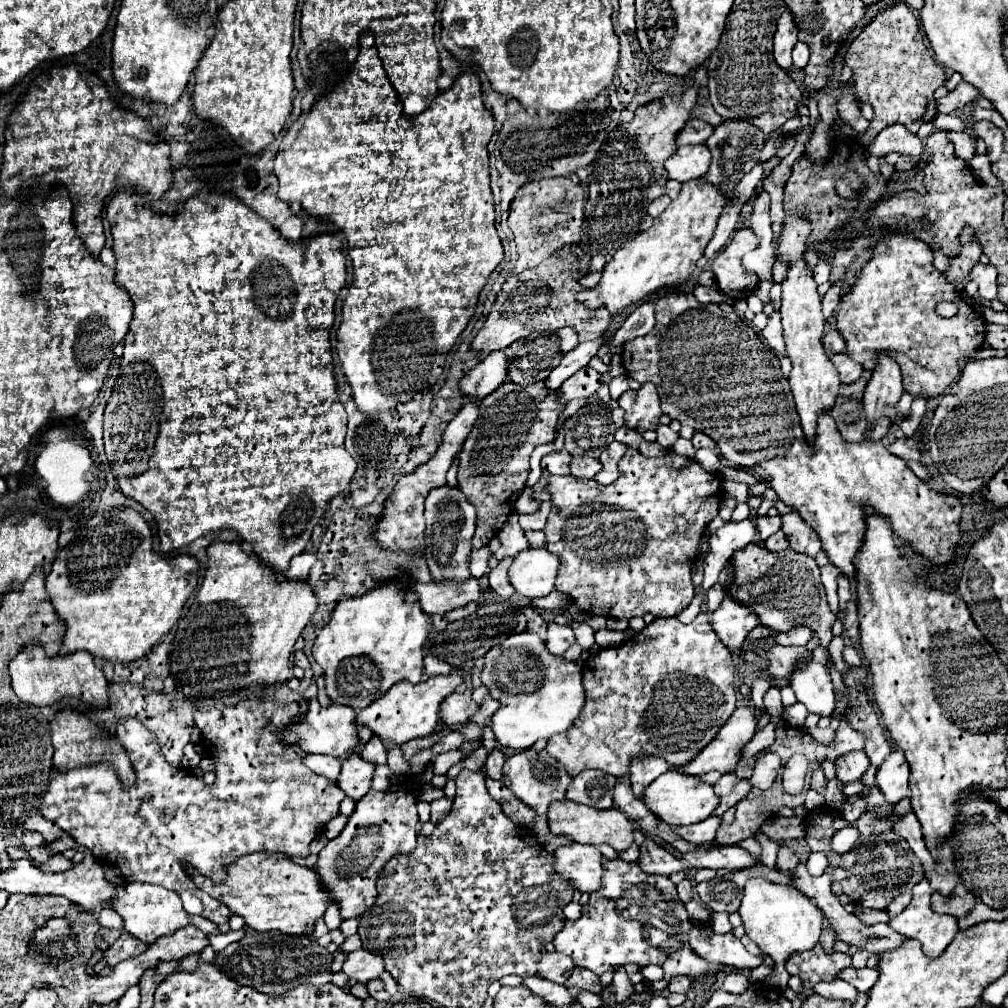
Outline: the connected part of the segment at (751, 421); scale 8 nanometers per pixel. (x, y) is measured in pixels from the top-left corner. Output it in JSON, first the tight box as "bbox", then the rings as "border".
{"bbox":[621,293,961,579],"border":[[[669,293],[669,295],[661,297],[661,299],[655,303],[655,319],[657,319],[657,323],[655,323],[655,327],[653,327],[647,335],[637,337],[637,339],[631,339],[631,341],[627,341],[627,343],[623,345],[623,357],[621,357],[621,359],[623,359],[623,367],[625,367],[627,375],[629,375],[631,379],[639,381],[639,383],[649,383],[649,381],[655,383],[655,385],[657,385],[657,391],[659,391],[659,397],[661,397],[661,409],[663,409],[663,413],[667,413],[671,419],[677,419],[681,425],[691,425],[695,431],[709,435],[709,437],[719,445],[721,455],[723,455],[731,465],[743,467],[743,469],[751,469],[751,471],[755,471],[755,477],[757,477],[757,479],[767,481],[767,483],[775,489],[775,493],[779,495],[779,499],[781,499],[785,505],[789,505],[791,509],[795,509],[795,511],[799,513],[799,517],[819,535],[821,545],[823,545],[823,551],[827,553],[827,557],[831,559],[831,563],[833,563],[845,577],[849,577],[849,579],[855,577],[853,559],[855,559],[855,555],[857,555],[861,543],[863,543],[863,535],[865,535],[865,531],[867,531],[867,523],[865,523],[865,517],[867,517],[867,515],[865,515],[865,507],[867,507],[867,505],[869,505],[871,509],[875,509],[877,515],[889,519],[889,521],[891,521],[891,527],[893,527],[893,533],[895,533],[901,541],[913,545],[913,547],[911,547],[913,553],[923,555],[923,557],[931,563],[933,569],[947,567],[949,563],[955,561],[955,549],[957,549],[959,541],[961,541],[961,527],[959,527],[959,523],[961,523],[961,501],[959,501],[957,497],[953,497],[953,495],[947,495],[947,493],[939,493],[939,491],[929,489],[919,477],[915,477],[915,473],[907,467],[907,463],[905,463],[903,459],[891,455],[891,453],[883,447],[881,441],[861,441],[861,443],[847,443],[847,441],[843,441],[843,437],[841,437],[839,431],[837,431],[837,425],[835,425],[833,417],[827,415],[827,413],[819,417],[817,441],[815,441],[813,445],[809,445],[809,443],[805,441],[805,437],[803,437],[803,431],[801,431],[801,423],[799,423],[799,415],[797,415],[795,405],[793,405],[793,395],[791,395],[791,391],[789,391],[789,383],[787,383],[787,379],[783,377],[783,373],[781,373],[781,369],[779,369],[779,359],[775,357],[775,353],[773,353],[767,345],[763,345],[763,341],[761,341],[761,339],[757,337],[757,333],[747,325],[745,319],[741,319],[737,313],[723,313],[723,309],[721,309],[719,305],[703,305],[703,303],[695,301],[695,297],[693,297],[691,293],[687,293],[687,295],[683,295],[683,293]]]}

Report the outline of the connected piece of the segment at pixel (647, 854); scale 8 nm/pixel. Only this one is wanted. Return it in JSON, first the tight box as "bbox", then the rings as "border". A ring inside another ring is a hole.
{"bbox":[639,839,681,875],"border":[[[645,839],[639,847],[639,865],[649,875],[671,875],[681,871],[681,861],[657,845],[653,839]]]}

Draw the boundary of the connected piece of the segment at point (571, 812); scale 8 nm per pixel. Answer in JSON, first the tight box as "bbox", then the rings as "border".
{"bbox":[549,799,633,851],"border":[[[569,799],[555,801],[549,807],[549,829],[553,835],[563,835],[575,843],[589,843],[589,845],[601,845],[607,843],[615,851],[625,851],[633,843],[633,825],[631,821],[617,809],[605,809],[597,811],[595,807],[579,805]]]}

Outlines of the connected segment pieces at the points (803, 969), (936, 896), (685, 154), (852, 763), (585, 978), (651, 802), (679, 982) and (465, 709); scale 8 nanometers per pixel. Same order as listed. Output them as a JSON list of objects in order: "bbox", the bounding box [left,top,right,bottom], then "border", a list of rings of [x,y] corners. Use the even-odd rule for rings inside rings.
[{"bbox":[785,945,851,989],"border":[[[821,945],[794,953],[786,962],[785,968],[791,976],[801,977],[803,985],[811,989],[821,981],[837,979],[837,973],[851,965],[851,957],[847,953],[825,953]]]},{"bbox":[931,885,975,919],"border":[[[963,885],[955,889],[955,895],[941,895],[939,891],[933,891],[931,895],[931,909],[941,915],[955,915],[957,919],[967,915],[975,907],[975,897],[965,891]]]},{"bbox":[665,145,711,183],"border":[[[683,145],[677,147],[675,153],[665,161],[665,169],[669,179],[679,183],[687,183],[691,179],[699,179],[707,173],[711,163],[711,153],[705,145]]]},{"bbox":[835,751,869,783],"border":[[[851,751],[851,753],[837,757],[835,767],[837,767],[837,771],[835,771],[837,779],[841,783],[851,783],[851,781],[859,781],[863,777],[863,773],[869,767],[869,759],[863,751]]]},{"bbox":[565,967,605,1003],"border":[[[575,967],[575,969],[573,969],[573,973],[571,973],[571,977],[567,979],[565,987],[571,991],[571,1003],[577,1003],[577,993],[579,993],[581,989],[591,991],[591,993],[595,993],[595,995],[601,995],[603,989],[605,989],[605,987],[601,987],[599,977],[595,977],[595,973],[591,973],[591,971],[583,969],[583,967]]]},{"bbox":[643,769,719,825],"border":[[[669,769],[667,773],[663,773],[661,777],[657,777],[645,791],[643,791],[643,801],[647,805],[647,809],[659,817],[661,821],[665,821],[667,825],[693,825],[693,823],[701,823],[703,819],[707,819],[715,807],[719,805],[719,797],[713,793],[713,787],[703,783],[699,777],[691,777],[691,775],[683,775],[675,769]]]},{"bbox":[667,977,691,993],"border":[[[673,977],[667,987],[669,987],[669,993],[687,993],[691,989],[691,979],[689,977]]]},{"bbox":[439,689,479,727],"border":[[[467,689],[465,693],[447,695],[447,699],[443,699],[443,703],[439,707],[439,715],[447,725],[457,727],[457,725],[469,721],[477,713],[477,709],[479,709],[479,705],[473,703],[471,689]]]}]

